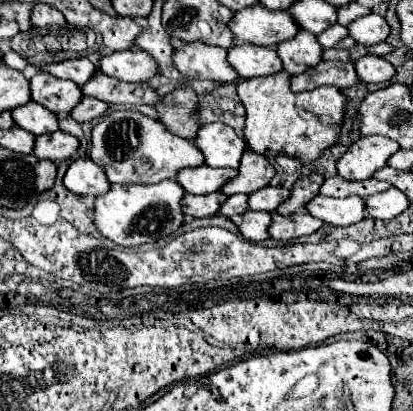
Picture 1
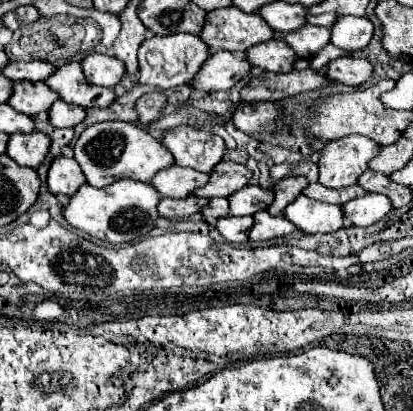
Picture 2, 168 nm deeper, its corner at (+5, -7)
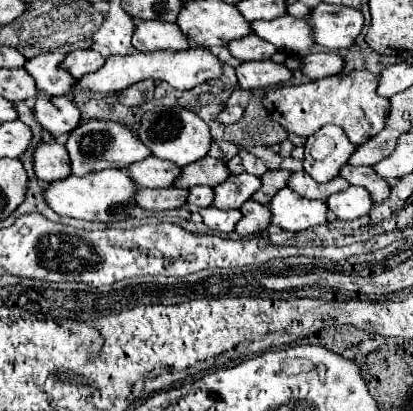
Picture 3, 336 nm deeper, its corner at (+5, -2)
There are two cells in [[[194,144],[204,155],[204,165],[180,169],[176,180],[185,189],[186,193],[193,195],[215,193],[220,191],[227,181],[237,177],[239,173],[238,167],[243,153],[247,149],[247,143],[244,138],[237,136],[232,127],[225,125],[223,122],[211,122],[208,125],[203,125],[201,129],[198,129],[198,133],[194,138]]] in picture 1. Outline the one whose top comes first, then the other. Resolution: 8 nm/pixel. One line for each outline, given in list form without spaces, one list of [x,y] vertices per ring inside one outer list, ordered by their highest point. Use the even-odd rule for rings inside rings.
[[[211,122],[198,129],[194,138],[196,148],[204,155],[204,164],[214,168],[238,169],[247,149],[244,138],[223,122]]]
[[[209,165],[187,167],[180,169],[177,174],[177,183],[185,189],[186,193],[193,195],[208,195],[220,191],[221,187],[237,177],[238,169],[214,168]]]

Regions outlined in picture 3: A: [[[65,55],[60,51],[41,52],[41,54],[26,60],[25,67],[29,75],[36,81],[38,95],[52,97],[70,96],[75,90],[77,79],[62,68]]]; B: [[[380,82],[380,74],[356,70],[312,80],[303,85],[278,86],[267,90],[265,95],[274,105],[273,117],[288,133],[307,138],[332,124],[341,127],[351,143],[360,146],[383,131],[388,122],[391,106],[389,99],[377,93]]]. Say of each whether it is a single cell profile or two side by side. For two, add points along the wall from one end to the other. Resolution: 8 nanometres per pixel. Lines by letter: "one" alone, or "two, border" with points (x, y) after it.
A: one
B: one

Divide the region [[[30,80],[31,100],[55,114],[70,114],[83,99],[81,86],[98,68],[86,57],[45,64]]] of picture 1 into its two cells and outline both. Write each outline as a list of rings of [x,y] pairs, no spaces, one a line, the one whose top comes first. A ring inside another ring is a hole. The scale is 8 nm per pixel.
[[[86,57],[45,64],[38,67],[40,72],[50,73],[58,79],[70,80],[82,86],[95,76],[98,68]]]
[[[40,71],[30,80],[30,90],[32,101],[55,114],[70,114],[84,96],[81,86],[73,81]]]

